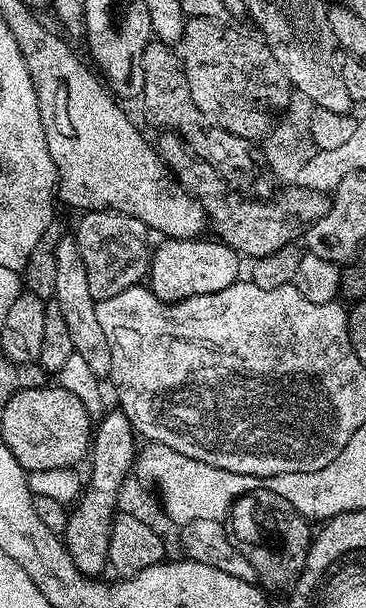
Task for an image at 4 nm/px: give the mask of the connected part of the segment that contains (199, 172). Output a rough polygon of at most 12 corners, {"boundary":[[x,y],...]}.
{"boundary":[[177,135],[156,147],[211,229],[243,257],[301,241],[327,193],[245,200]]}

